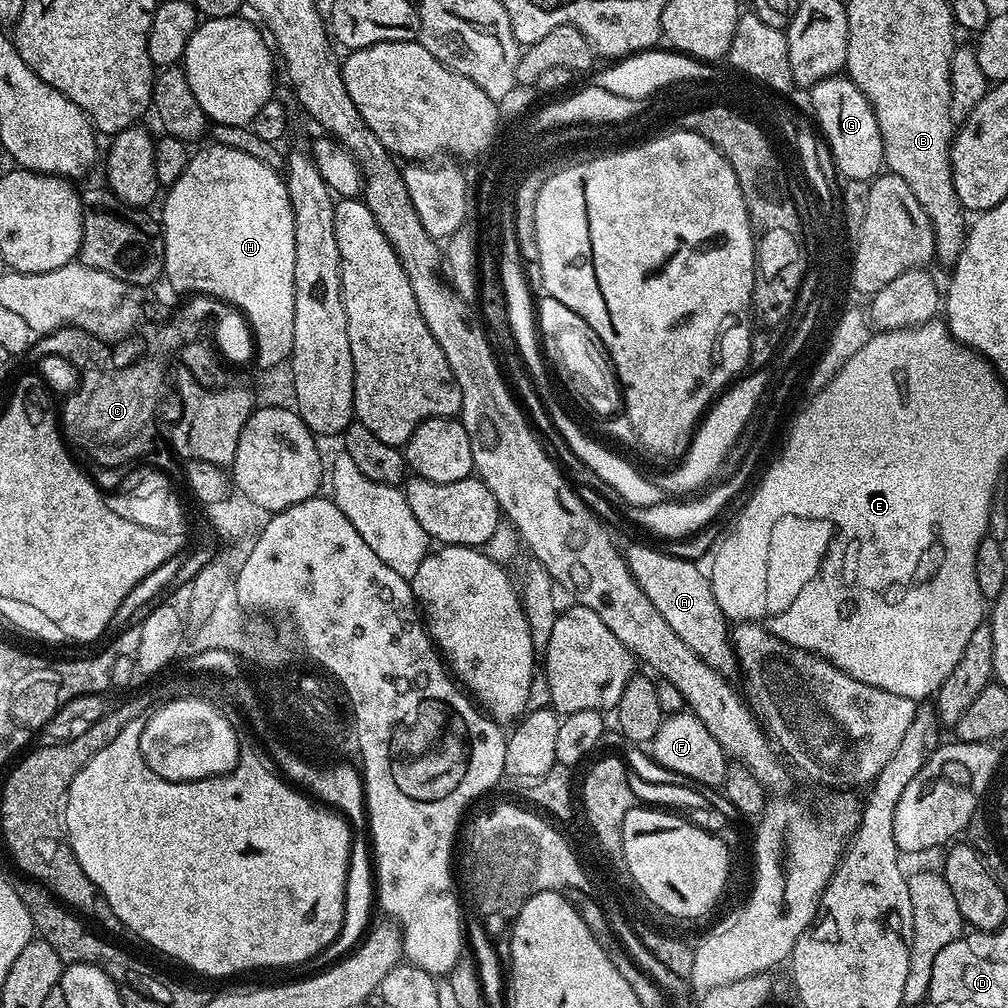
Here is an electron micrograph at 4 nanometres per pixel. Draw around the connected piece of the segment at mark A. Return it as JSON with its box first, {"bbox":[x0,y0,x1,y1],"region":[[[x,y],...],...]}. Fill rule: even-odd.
{"bbox":[624,544,738,678],"region":[[[634,544],[624,552],[632,577],[639,582],[654,608],[669,623],[671,630],[689,646],[694,654],[725,678],[737,673],[738,661],[735,647],[731,643],[728,622],[714,598],[711,581],[691,560],[676,559],[642,544]]]}

